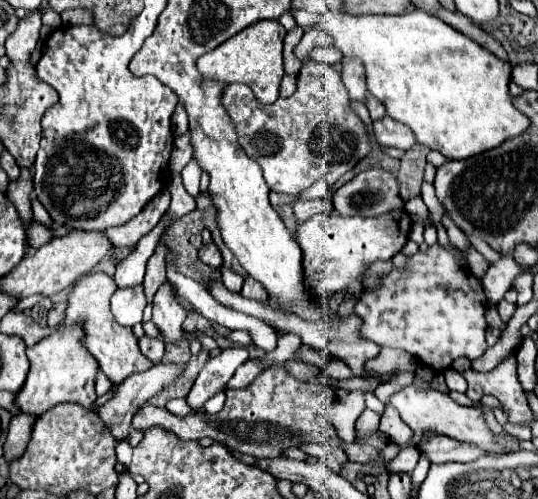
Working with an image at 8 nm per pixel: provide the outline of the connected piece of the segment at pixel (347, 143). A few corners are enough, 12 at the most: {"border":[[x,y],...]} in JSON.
{"border":[[293,49],[291,97],[223,89],[271,191],[339,179],[371,153],[341,75]]}

